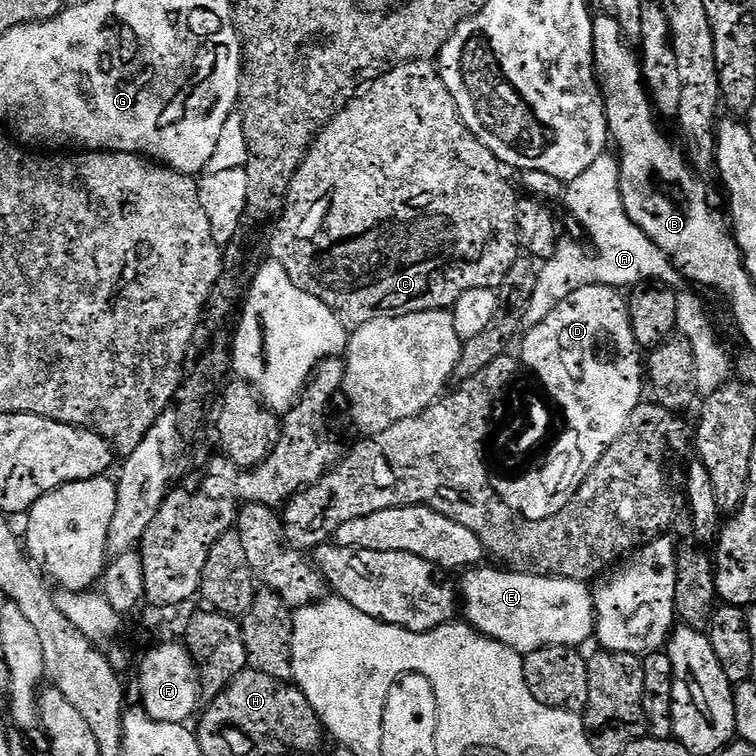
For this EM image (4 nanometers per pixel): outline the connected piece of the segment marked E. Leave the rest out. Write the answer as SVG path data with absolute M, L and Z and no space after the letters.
M477 566L463 573L462 612L468 615L467 623L476 631L521 654L539 648L579 649L580 644L593 639L596 607L592 601L593 589L585 581L484 567Z

